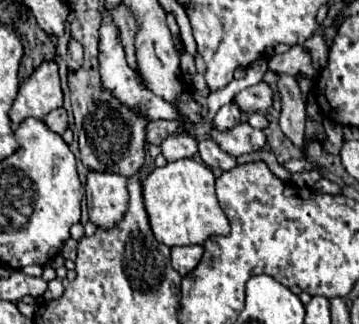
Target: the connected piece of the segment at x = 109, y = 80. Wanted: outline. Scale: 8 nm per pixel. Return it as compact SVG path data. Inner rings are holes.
M103 17L101 21L101 39L99 39L99 71L101 71L101 85L103 89L107 89L111 95L115 95L119 99L119 103L139 109L143 113L145 119L173 119L173 115L177 115L177 111L173 111L173 105L167 103L165 99L153 95L145 83L137 77L135 69L129 67L127 59L125 59L125 51L123 45L119 41L119 29L113 23L113 17Z

